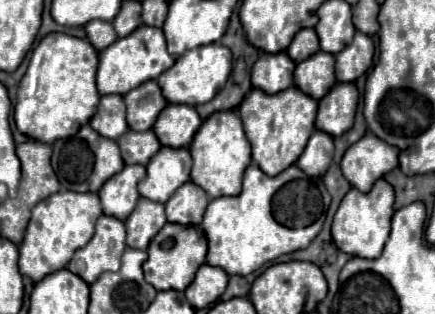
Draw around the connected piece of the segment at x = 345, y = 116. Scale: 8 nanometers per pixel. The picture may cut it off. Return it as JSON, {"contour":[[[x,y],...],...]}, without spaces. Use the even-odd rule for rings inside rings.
{"contour":[[[337,83],[323,99],[319,99],[319,111],[315,127],[327,131],[331,137],[339,137],[351,129],[355,119],[359,91],[353,83]]]}

